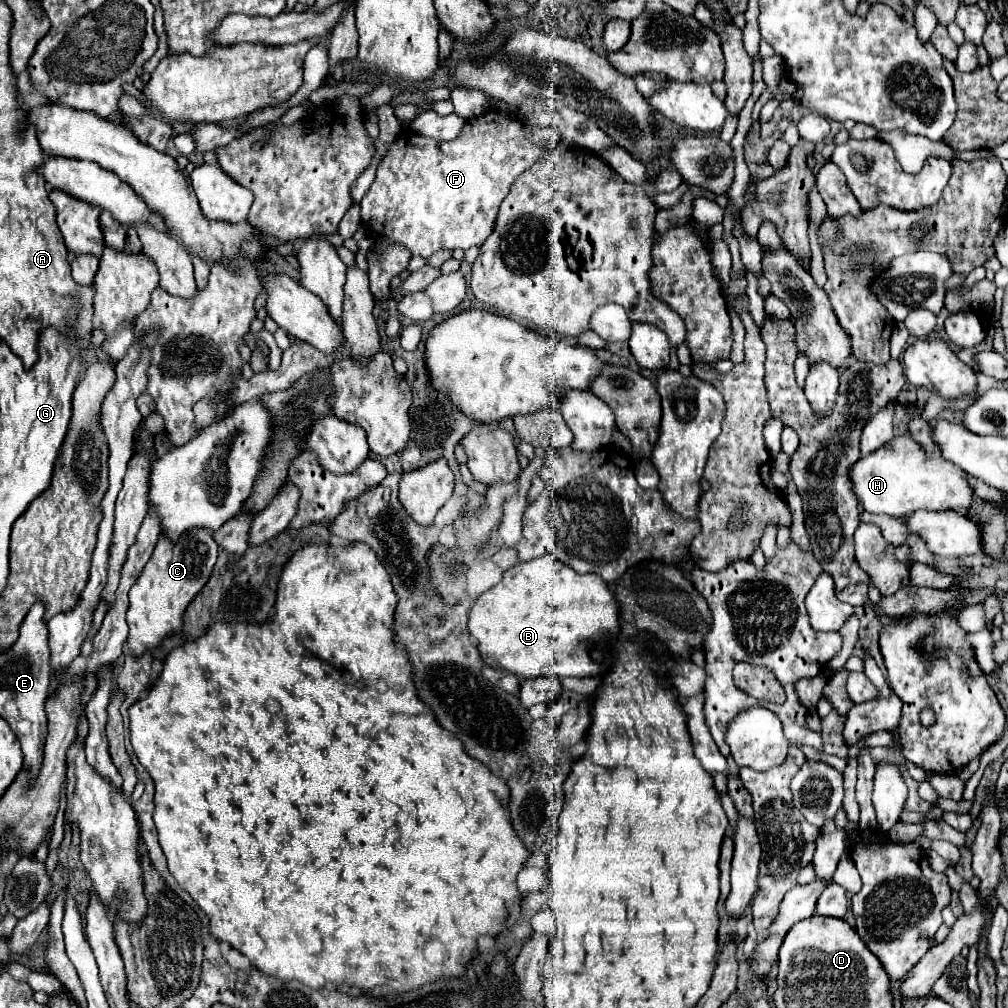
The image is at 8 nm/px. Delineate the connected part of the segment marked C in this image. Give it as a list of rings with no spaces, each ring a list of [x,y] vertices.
[[[191,530],[175,544],[167,542],[165,536],[159,538],[151,560],[145,564],[135,586],[129,590],[127,652],[131,656],[143,656],[147,650],[157,648],[167,636],[181,630],[183,612],[197,592],[207,584],[217,560],[217,552],[219,546],[213,542],[209,530]]]

